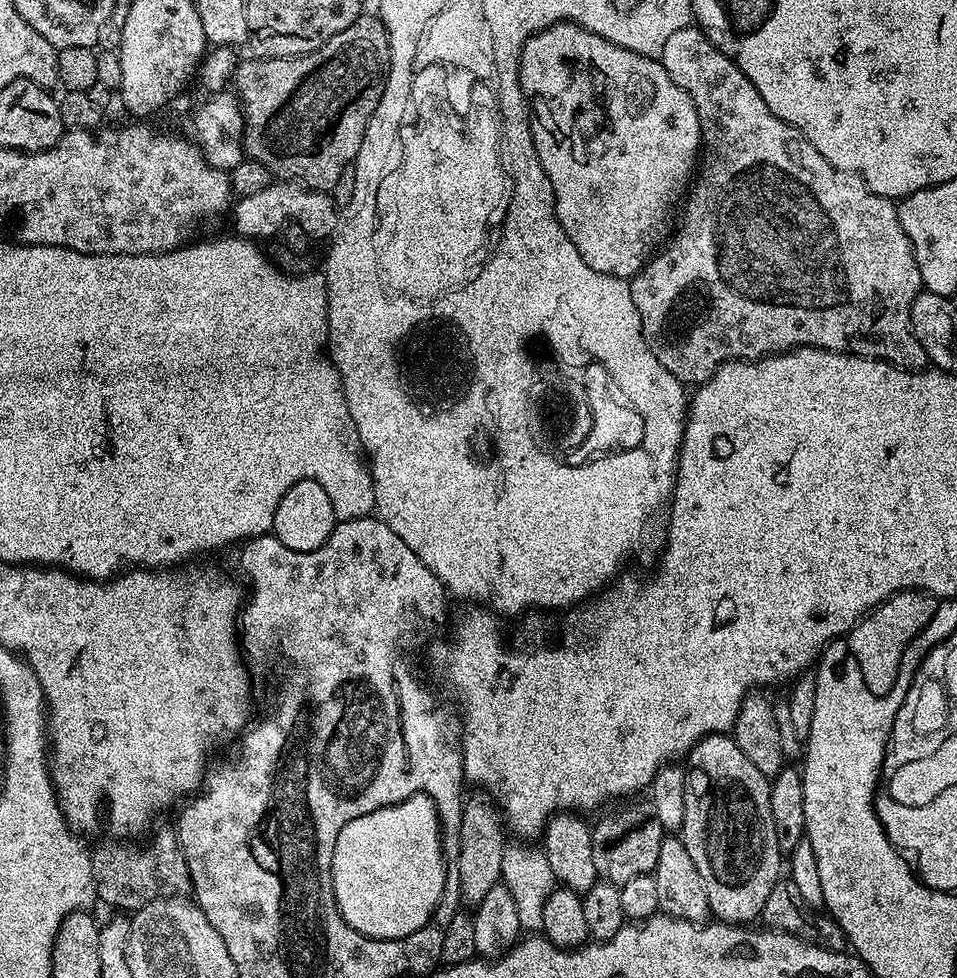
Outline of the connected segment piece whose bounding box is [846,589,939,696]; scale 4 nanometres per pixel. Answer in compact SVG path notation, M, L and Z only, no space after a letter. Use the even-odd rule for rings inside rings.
M904 589L896 592L868 615L860 620L849 632L849 655L858 662L858 668L862 671L862 681L872 694L888 694L895 691L898 670L905 648L926 626L934 616L939 604L939 599L923 592L920 589Z

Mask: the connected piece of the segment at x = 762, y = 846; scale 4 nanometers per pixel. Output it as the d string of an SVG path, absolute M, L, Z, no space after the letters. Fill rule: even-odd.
M717 734L715 736L707 736L698 741L697 744L689 750L686 757L686 771L684 774L684 827L682 829L682 839L686 850L690 850L690 859L694 862L694 866L698 866L698 874L702 874L702 883L706 886L706 898L708 899L708 911L717 921L723 922L725 924L735 924L737 926L748 926L753 923L752 920L761 915L766 906L766 898L770 898L770 890L774 890L774 886L782 878L782 854L778 850L778 834L774 834L774 817L770 814L770 790L772 785L770 783L769 777L762 774L762 770L758 770L758 766L754 766L754 762L750 762L750 758L746 758L746 754L742 754L742 750L738 750L735 739L728 734Z

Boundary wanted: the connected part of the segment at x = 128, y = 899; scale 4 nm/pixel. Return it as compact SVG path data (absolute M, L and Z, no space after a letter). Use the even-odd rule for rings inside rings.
M175 827L158 828L147 837L149 840L144 845L136 844L140 842L121 842L116 838L108 838L105 844L91 849L97 901L101 900L102 903L116 908L112 910L123 910L131 914L155 900L184 898L191 893L190 870L186 866L184 852L180 849L180 839L176 836Z

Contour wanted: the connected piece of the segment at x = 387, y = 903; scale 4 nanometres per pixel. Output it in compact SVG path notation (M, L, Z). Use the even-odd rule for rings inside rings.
M418 792L402 802L379 808L370 814L362 814L362 818L354 818L350 822L346 822L346 826L342 826L341 833L338 834L338 842L334 842L333 888L336 905L342 914L342 918L346 918L346 922L350 926L354 926L354 930L358 930L370 938L393 940L394 938L406 938L406 934L414 934L414 930L422 930L422 926L428 924L432 915L436 913L436 907L440 904L446 886L447 873L448 866L444 859L444 841L442 839L440 815L436 813L436 804L432 801L432 797L426 792Z

